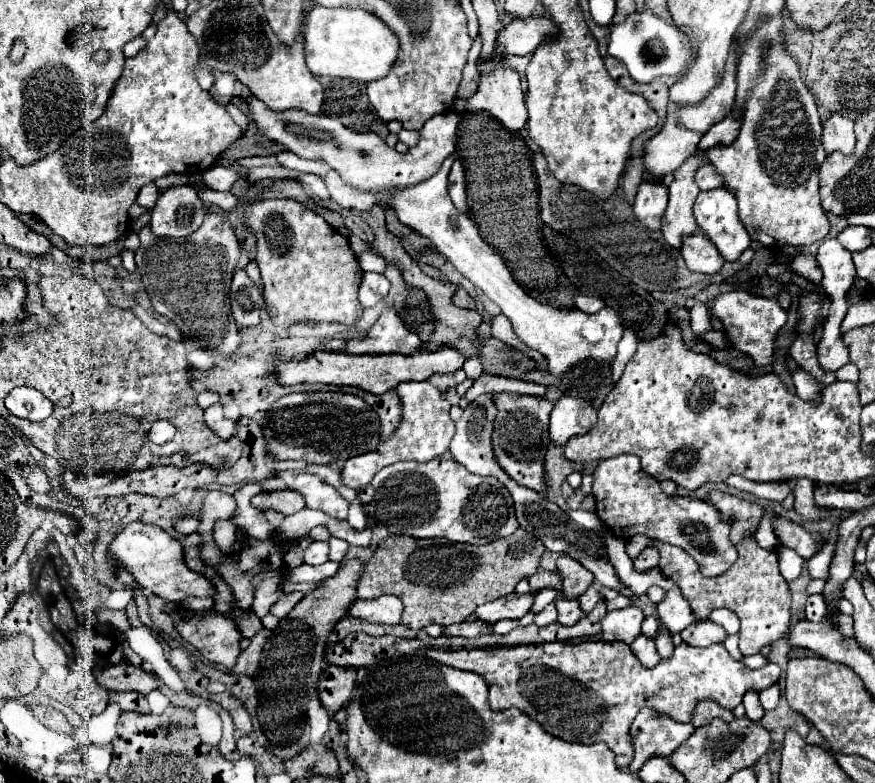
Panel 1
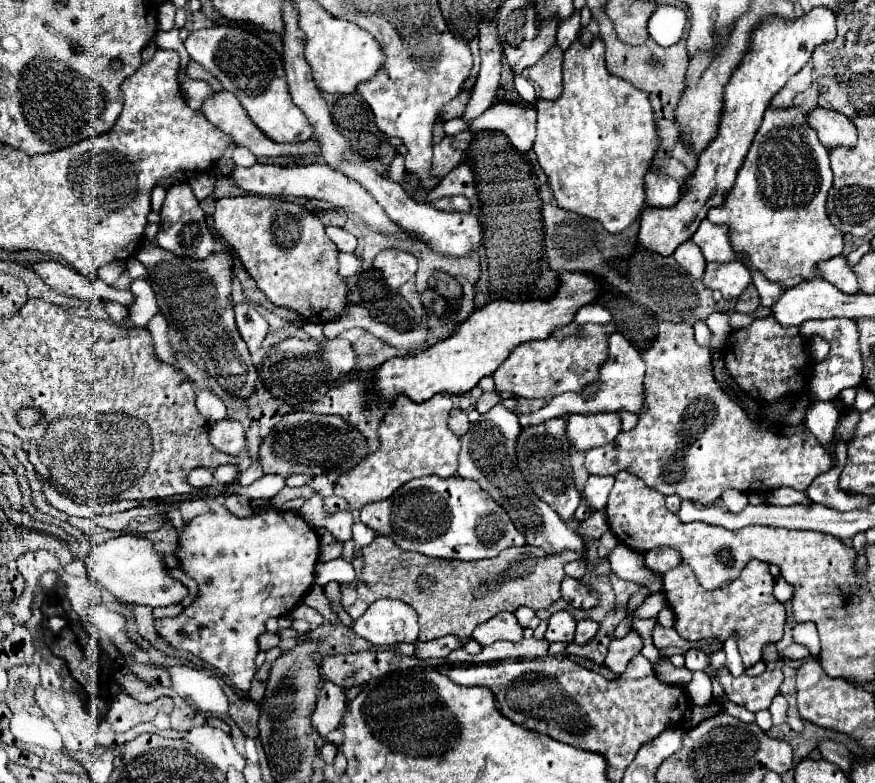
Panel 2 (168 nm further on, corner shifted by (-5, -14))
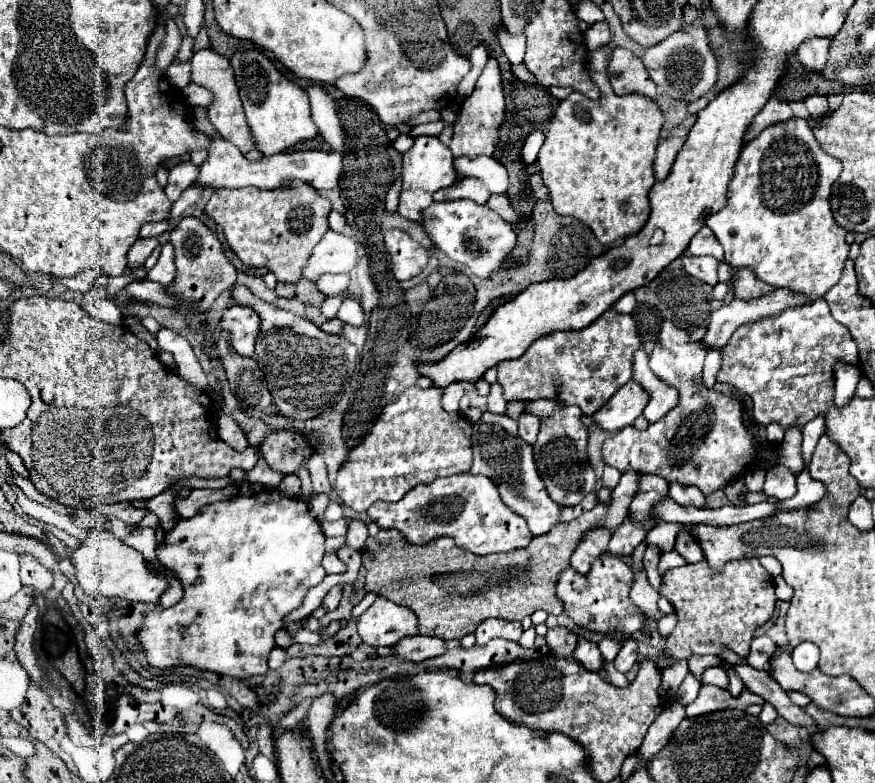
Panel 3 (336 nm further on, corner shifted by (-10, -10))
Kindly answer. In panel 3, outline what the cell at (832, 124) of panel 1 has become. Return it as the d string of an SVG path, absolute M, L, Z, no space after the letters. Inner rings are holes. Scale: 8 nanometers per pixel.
M812 93L812 95L804 97L804 105L806 105L806 109L812 113L812 121L814 121L814 123L818 123L818 121L822 119L822 113L828 111L828 101L826 101L826 97L822 97L822 95L818 95L818 93Z

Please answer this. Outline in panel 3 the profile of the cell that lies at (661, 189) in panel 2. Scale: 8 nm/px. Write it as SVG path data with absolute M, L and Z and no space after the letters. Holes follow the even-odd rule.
M668 137L658 145L656 161L654 161L654 173L656 173L658 181L664 181L668 177L670 167L682 145L684 145L684 139L680 139L680 137Z

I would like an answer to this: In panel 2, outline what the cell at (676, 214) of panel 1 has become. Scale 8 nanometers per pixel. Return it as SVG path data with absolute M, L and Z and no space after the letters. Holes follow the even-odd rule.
M691 239L685 241L685 243L681 243L681 245L675 249L673 257L675 257L677 263L679 263L681 267L685 267L695 279L701 279L707 263L705 263L705 259L703 259L703 255L701 255L701 249L699 249Z

